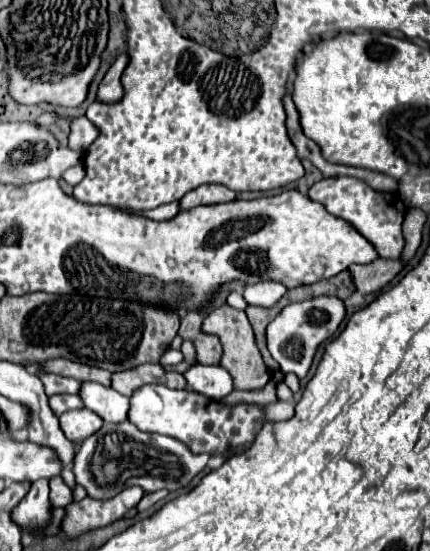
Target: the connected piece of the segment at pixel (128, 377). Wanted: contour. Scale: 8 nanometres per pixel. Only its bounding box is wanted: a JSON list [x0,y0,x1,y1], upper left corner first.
[113,365,187,397]

